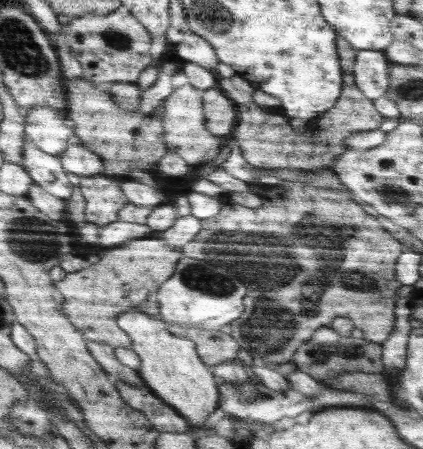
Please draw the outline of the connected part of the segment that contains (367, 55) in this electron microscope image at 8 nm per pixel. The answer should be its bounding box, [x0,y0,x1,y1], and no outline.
[354,50,390,98]

